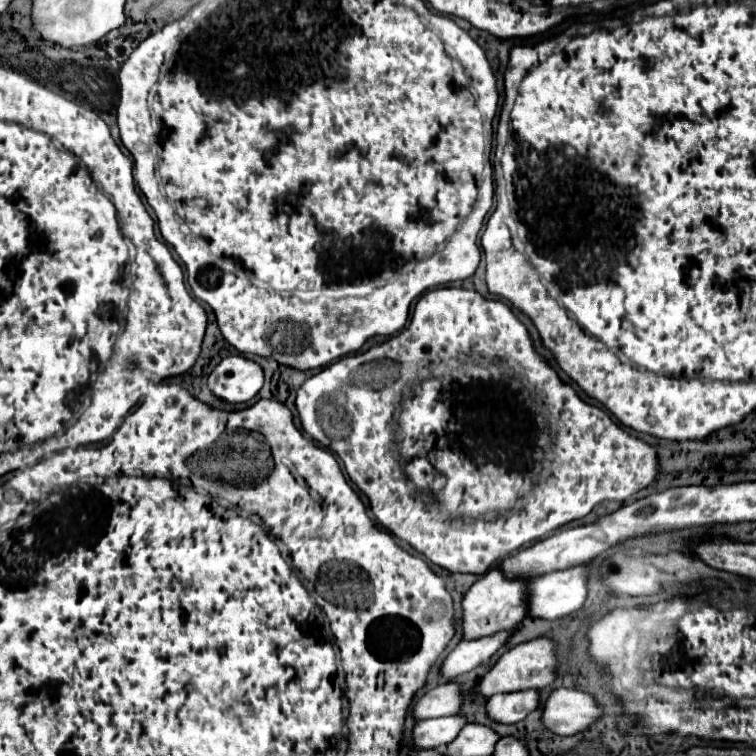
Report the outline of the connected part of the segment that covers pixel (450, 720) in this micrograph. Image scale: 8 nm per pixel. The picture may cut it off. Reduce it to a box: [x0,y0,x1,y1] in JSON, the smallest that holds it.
[411,716,465,750]

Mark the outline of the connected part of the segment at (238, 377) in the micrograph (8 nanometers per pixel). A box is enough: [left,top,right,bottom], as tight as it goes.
[207,356,263,404]

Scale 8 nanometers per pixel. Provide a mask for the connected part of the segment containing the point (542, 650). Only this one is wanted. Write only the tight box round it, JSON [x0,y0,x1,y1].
[471,638,555,698]

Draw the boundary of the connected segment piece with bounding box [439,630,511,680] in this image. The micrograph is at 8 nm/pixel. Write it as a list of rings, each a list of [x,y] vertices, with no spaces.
[[[511,630],[499,632],[499,634],[483,638],[483,640],[461,640],[449,652],[449,656],[443,660],[439,674],[445,680],[455,680],[457,676],[481,666],[483,662],[489,662],[489,658],[499,650],[499,644],[503,644],[503,640],[509,634],[511,634]]]

